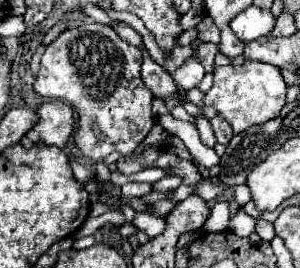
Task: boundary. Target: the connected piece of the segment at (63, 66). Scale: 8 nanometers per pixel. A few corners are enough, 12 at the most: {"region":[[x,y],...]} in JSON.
{"region":[[86,19],[46,47],[34,91],[78,113],[74,143],[118,169],[194,163],[148,149],[142,53]]}

